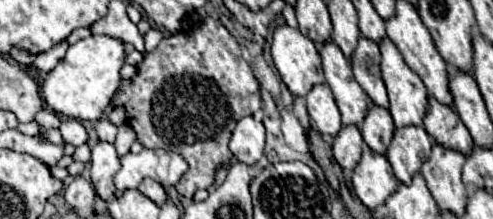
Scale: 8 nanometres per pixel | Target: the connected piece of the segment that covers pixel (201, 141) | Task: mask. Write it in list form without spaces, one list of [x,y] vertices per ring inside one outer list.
[[[205,17],[195,29],[179,31],[171,37],[165,37],[153,51],[145,53],[143,61],[137,65],[137,75],[131,81],[121,81],[113,105],[123,105],[127,109],[127,123],[135,129],[137,141],[143,143],[143,147],[179,151],[187,159],[189,171],[179,181],[177,191],[189,199],[197,189],[209,189],[213,185],[215,171],[221,165],[231,163],[231,131],[241,117],[253,115],[261,109],[261,95],[251,65],[241,57],[239,43],[221,25],[219,19]]]

